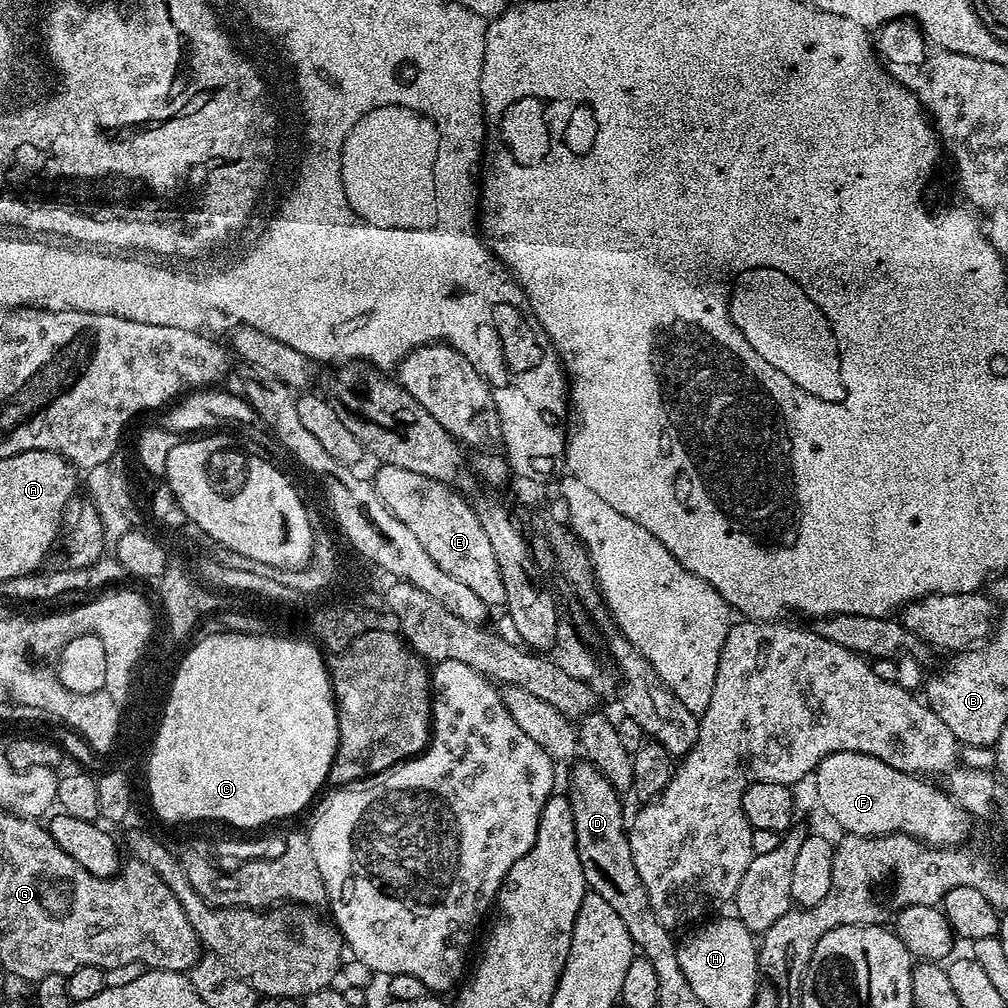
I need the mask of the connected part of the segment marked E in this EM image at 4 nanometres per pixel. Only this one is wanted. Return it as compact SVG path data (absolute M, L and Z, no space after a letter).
M380 464L377 469L374 483L382 502L386 502L390 511L410 526L410 531L418 542L422 542L426 554L430 554L430 558L434 558L446 574L454 574L458 582L470 586L482 602L489 606L503 605L506 586L502 586L502 574L494 558L494 549L486 538L486 530L482 530L482 522L478 522L475 507L452 492L456 490L449 485L414 474L414 470L402 470L389 464Z

